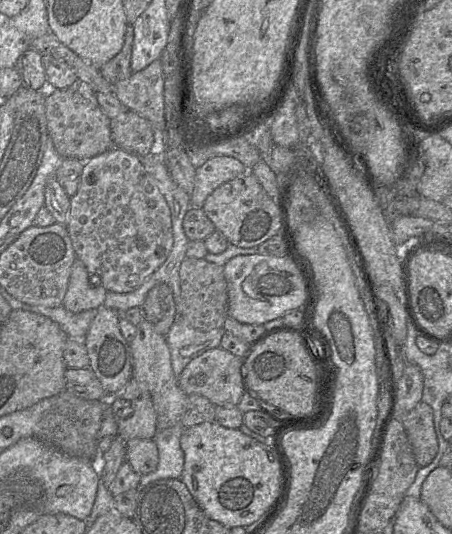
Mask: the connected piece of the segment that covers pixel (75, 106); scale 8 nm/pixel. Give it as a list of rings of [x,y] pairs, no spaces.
[[[58,89],[45,97],[48,135],[57,153],[63,158],[80,161],[104,153],[112,145],[111,119],[98,104],[92,104],[75,89]]]

